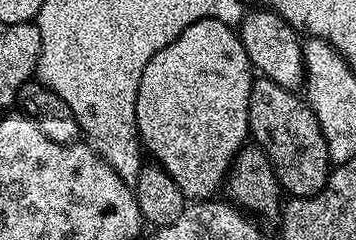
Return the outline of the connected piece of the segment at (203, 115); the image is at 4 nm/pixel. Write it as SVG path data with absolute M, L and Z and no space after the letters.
M217 19L194 21L166 49L158 49L142 69L136 102L136 134L143 150L163 167L178 190L192 201L204 201L228 178L228 170L249 138L248 106L254 78L252 62L246 57L239 34Z

